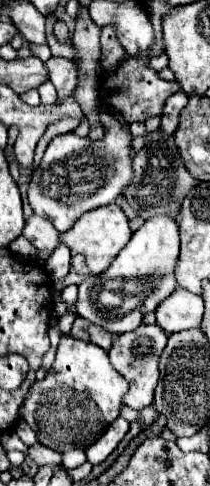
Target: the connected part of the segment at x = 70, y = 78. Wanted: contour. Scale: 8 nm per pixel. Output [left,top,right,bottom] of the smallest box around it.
[47,57,77,100]

